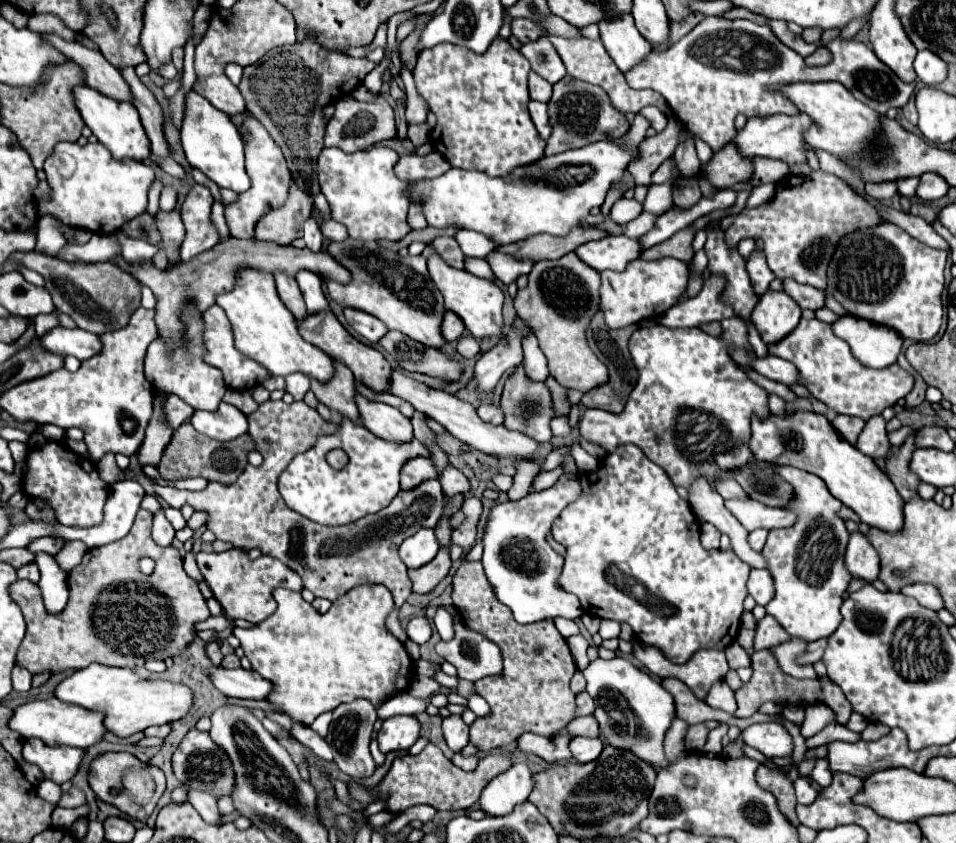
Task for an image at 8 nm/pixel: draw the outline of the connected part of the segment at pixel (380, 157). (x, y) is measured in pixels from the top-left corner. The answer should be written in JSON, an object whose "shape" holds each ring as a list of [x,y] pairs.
{"shape":[[[373,146],[353,154],[345,154],[339,148],[323,148],[317,168],[319,188],[329,202],[331,218],[341,222],[351,238],[399,242],[411,232],[411,226],[407,224],[411,202],[405,194],[411,182],[403,182],[395,176],[393,166],[397,160],[399,154],[383,146]]]}

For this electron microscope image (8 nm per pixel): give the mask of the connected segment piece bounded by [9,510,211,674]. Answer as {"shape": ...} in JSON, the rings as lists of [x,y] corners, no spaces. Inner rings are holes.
{"shape":[[[139,510],[135,524],[131,532],[107,546],[87,550],[85,560],[69,572],[69,602],[63,612],[49,614],[43,608],[41,602],[41,590],[39,586],[31,582],[13,582],[11,584],[11,598],[21,608],[25,622],[27,622],[27,634],[19,646],[17,654],[17,666],[27,668],[31,674],[51,672],[59,674],[63,670],[79,670],[87,668],[89,664],[105,664],[105,666],[125,666],[135,668],[143,666],[147,660],[165,660],[175,654],[179,654],[193,638],[195,628],[193,624],[199,620],[209,618],[209,608],[203,598],[203,594],[197,588],[197,582],[189,578],[183,570],[183,558],[177,548],[161,548],[151,538],[151,522],[153,514],[147,510]],[[143,556],[149,556],[155,560],[155,572],[151,576],[145,576],[139,572],[139,560]]]}

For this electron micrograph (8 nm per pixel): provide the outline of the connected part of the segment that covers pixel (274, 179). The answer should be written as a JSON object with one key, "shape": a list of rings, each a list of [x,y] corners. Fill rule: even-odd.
{"shape":[[[253,116],[247,118],[245,126],[249,130],[243,136],[243,142],[245,142],[245,166],[247,166],[247,174],[251,178],[251,188],[247,192],[239,194],[239,200],[235,204],[225,206],[225,216],[227,216],[227,224],[229,224],[229,230],[231,230],[233,238],[247,238],[247,240],[251,240],[253,232],[255,232],[257,220],[263,214],[283,206],[283,202],[287,200],[291,174],[287,170],[287,162],[283,158],[279,146],[271,140],[267,130]]]}

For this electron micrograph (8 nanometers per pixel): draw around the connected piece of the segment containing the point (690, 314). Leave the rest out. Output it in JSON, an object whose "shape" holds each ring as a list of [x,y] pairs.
{"shape":[[[711,274],[705,280],[705,286],[699,292],[699,296],[683,300],[679,306],[669,308],[665,316],[659,318],[659,322],[665,324],[667,328],[692,328],[713,320],[733,318],[735,312],[731,310],[731,306],[723,306],[723,302],[719,302],[721,292],[723,278]]]}

